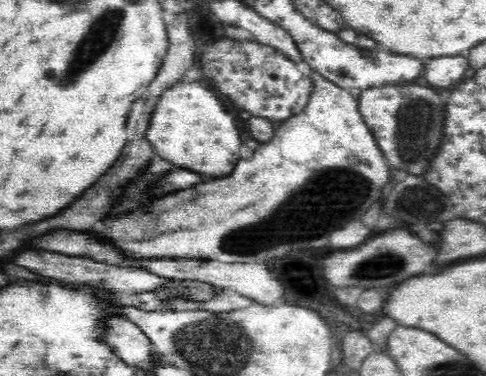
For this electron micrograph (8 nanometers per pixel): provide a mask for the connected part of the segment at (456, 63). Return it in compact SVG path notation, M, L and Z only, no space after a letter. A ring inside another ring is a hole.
M464 56L434 58L426 64L426 70L420 76L424 76L422 80L426 80L430 86L446 88L452 86L454 82L462 81L466 70L468 70L468 58Z

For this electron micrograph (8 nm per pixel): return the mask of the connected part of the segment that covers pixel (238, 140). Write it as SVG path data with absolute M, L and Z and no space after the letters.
M197 76L177 82L162 93L146 136L162 159L176 164L178 168L212 178L232 173L237 162L242 160L238 151L242 146L242 138L234 116L222 106L222 99L216 97L210 87L202 85Z

